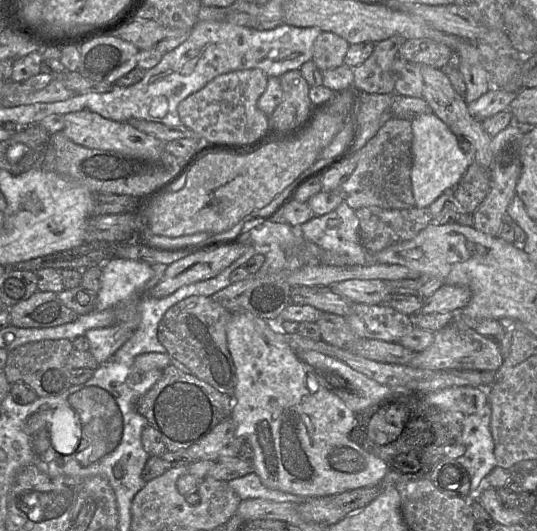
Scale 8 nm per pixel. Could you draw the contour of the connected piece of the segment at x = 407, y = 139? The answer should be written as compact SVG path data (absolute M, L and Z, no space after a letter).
M390 118L364 146L349 178L341 185L341 196L352 209L376 206L383 209L415 207L411 185L413 132L411 121Z

